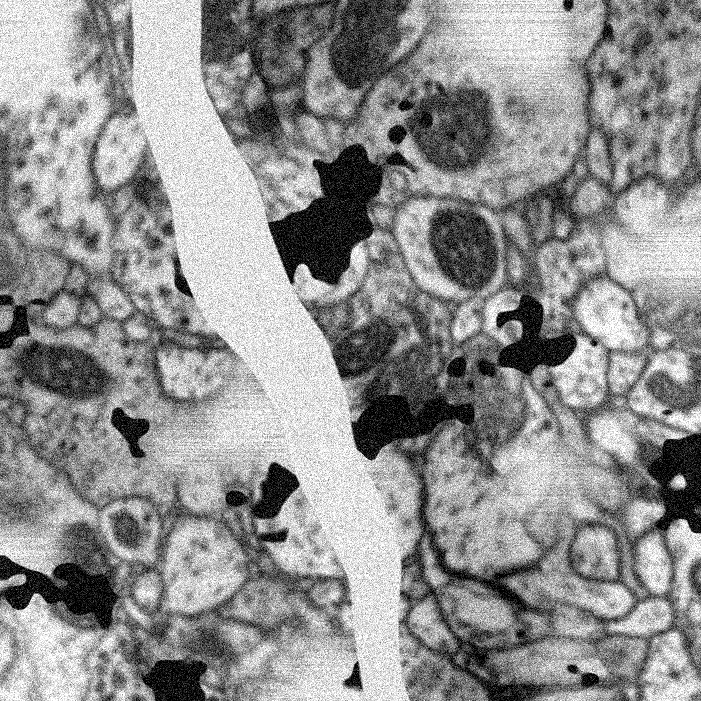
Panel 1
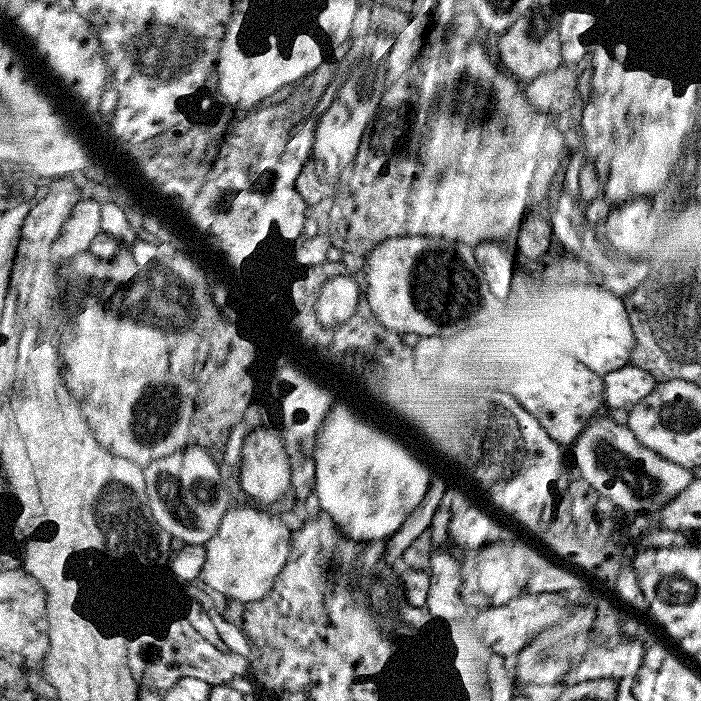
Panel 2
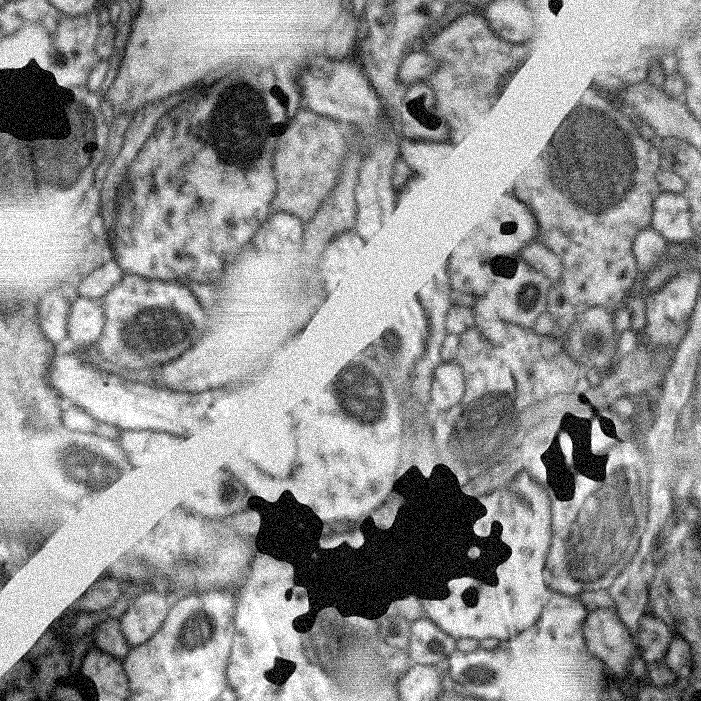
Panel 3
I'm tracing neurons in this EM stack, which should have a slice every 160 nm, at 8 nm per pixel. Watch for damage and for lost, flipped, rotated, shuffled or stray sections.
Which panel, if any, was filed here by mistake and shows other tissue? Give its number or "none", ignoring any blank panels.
none

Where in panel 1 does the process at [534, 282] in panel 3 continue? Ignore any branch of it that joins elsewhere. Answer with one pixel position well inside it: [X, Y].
[443, 250]

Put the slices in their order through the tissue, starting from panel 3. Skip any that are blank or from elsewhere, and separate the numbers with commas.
3, 2, 1

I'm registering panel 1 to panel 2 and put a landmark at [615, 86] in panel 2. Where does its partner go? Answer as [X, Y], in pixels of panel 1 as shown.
[624, 75]

